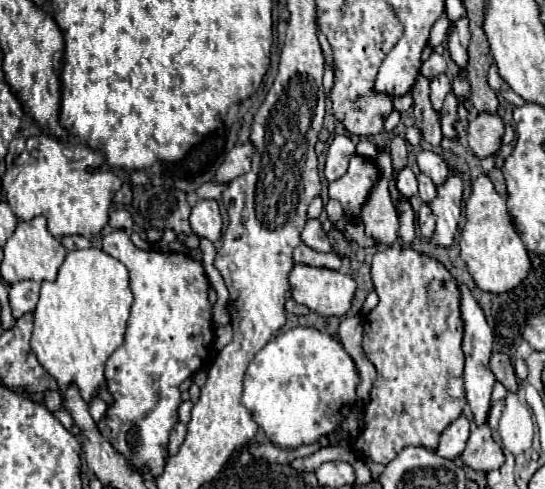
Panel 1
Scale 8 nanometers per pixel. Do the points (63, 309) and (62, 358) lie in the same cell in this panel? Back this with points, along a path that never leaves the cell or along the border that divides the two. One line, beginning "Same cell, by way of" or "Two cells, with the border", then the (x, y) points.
Same cell, by way of (63, 334)

